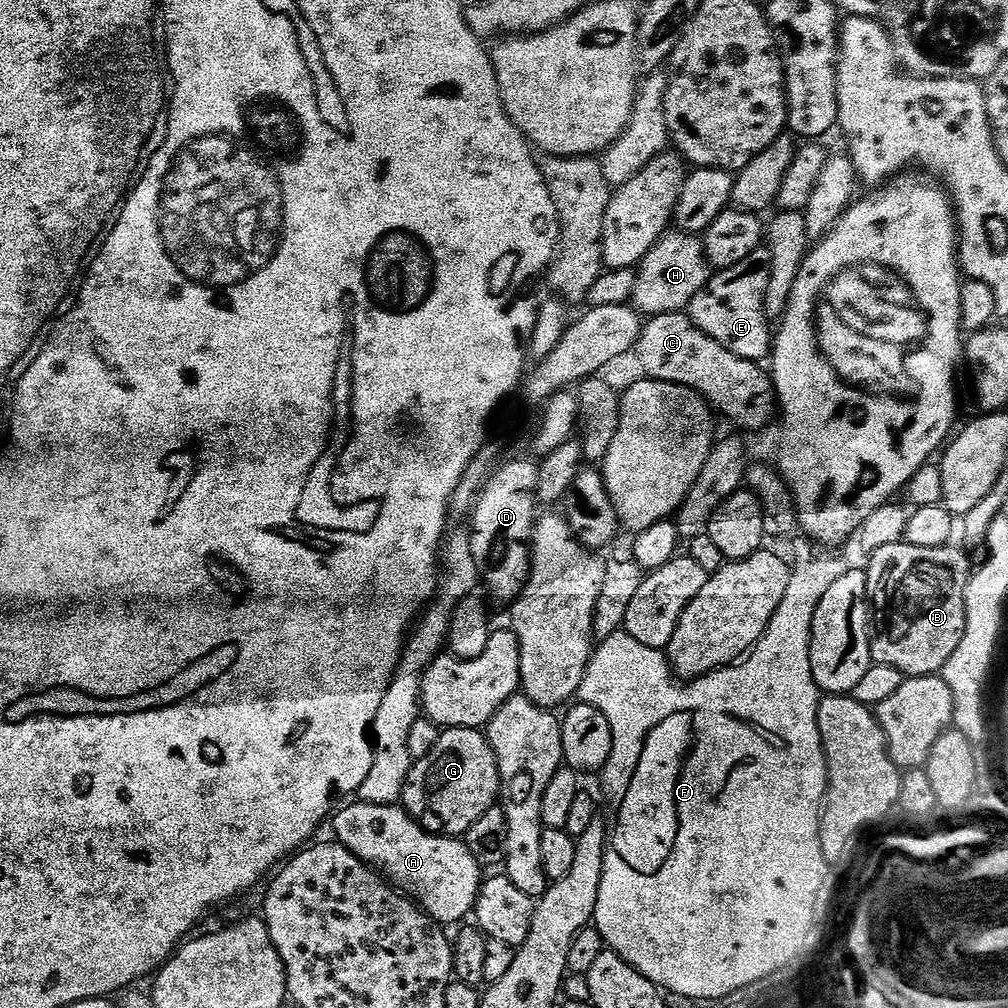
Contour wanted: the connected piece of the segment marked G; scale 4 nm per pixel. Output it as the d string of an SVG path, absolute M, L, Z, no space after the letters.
M449 728L441 731L438 742L426 758L415 761L404 783L402 807L425 831L445 837L463 837L464 833L497 803L500 795L500 775L488 737L475 728Z

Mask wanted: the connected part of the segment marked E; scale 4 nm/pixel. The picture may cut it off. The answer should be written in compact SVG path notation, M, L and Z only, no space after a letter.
M767 246L758 247L750 258L742 258L738 266L717 271L690 305L692 321L714 338L714 342L726 346L726 350L738 354L743 360L764 362L772 351L774 332L771 327L768 329L770 319L763 308L771 265L770 250Z

